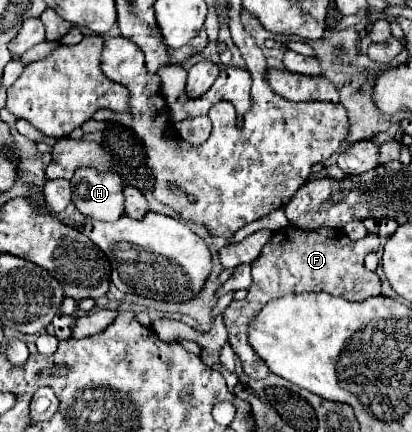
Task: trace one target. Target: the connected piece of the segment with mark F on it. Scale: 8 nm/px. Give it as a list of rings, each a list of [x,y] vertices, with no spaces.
[[[285,226],[271,236],[263,246],[261,254],[251,262],[253,284],[243,300],[235,300],[223,312],[223,322],[229,332],[227,342],[243,364],[243,372],[249,378],[267,378],[271,370],[257,356],[253,346],[247,340],[249,322],[257,316],[263,304],[295,292],[327,292],[331,296],[341,296],[345,300],[365,300],[369,296],[381,294],[381,280],[375,272],[369,272],[363,264],[367,252],[377,250],[379,238],[367,234],[363,240],[349,240],[343,230],[337,228],[319,228],[319,230],[301,230],[297,226]]]

